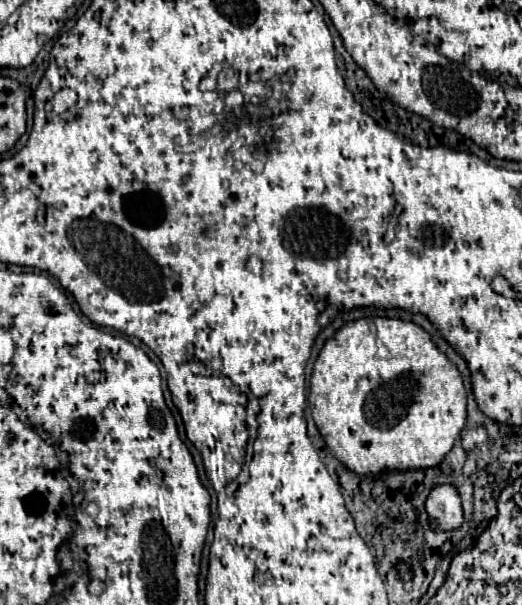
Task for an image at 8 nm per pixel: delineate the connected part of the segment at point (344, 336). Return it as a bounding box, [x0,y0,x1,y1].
[308,317,466,477]

